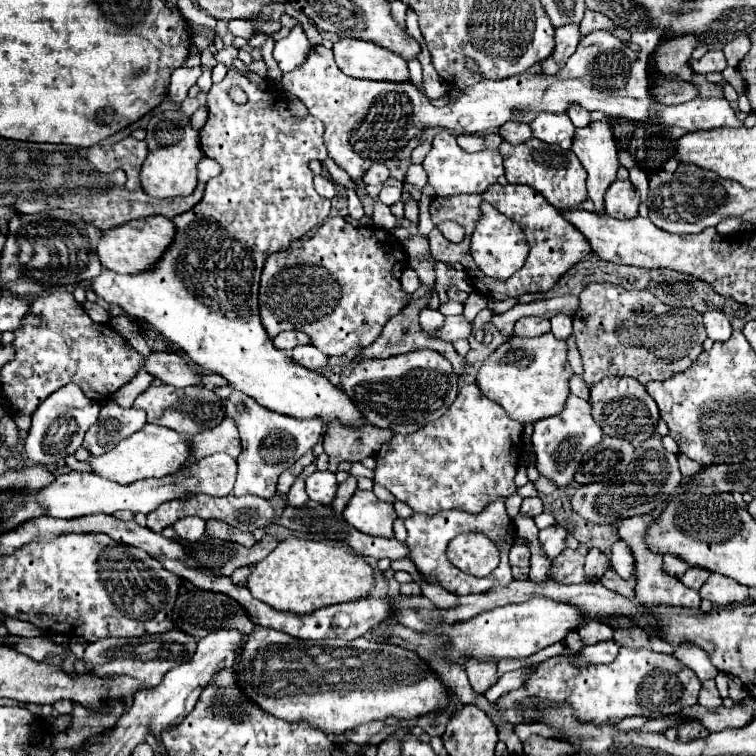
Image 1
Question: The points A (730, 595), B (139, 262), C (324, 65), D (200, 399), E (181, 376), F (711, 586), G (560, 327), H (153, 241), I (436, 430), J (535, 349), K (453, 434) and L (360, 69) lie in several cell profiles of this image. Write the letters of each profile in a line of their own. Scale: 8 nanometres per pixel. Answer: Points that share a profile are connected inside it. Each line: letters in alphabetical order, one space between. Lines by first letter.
A F
B H
C
D
E
G
I K
J
L

